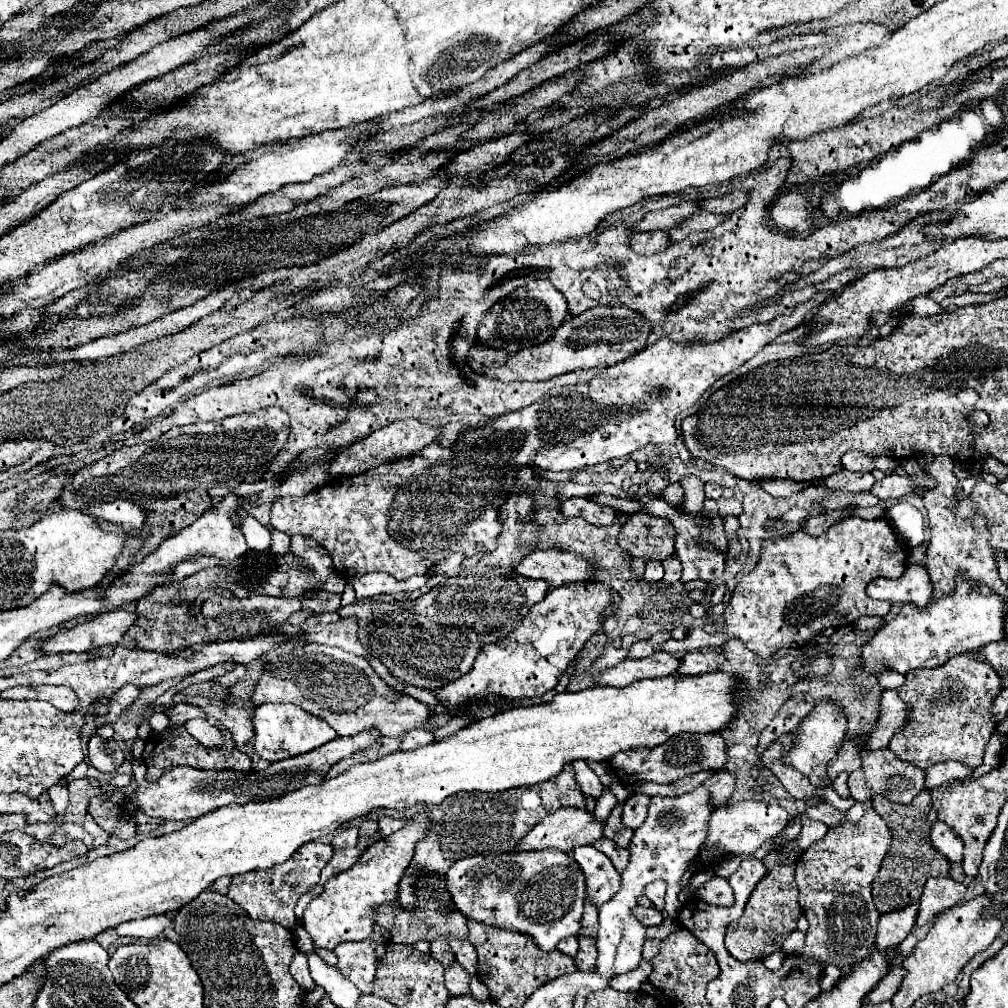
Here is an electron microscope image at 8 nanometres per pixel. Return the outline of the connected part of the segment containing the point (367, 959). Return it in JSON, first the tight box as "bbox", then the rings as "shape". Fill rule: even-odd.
{"bbox":[334,926,391,990],"shape":[[[379,926],[373,928],[373,934],[363,942],[343,942],[334,952],[337,955],[337,968],[341,968],[347,978],[357,984],[359,990],[371,990],[375,978],[375,948],[379,944],[391,942],[391,934]]]}

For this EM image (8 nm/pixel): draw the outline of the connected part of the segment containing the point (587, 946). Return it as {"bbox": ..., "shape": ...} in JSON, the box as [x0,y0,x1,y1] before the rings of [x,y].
{"bbox":[575,936,597,970],"shape":[[[579,936],[579,954],[575,956],[579,970],[591,970],[597,960],[597,938],[595,936]]]}

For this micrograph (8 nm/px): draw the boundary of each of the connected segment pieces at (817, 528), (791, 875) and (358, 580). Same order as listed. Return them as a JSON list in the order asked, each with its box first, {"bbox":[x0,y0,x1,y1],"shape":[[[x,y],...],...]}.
[{"bbox":[803,506,857,536],"shape":[[[847,506],[847,508],[827,510],[827,512],[819,514],[819,516],[809,518],[809,520],[805,522],[803,530],[807,530],[809,534],[815,534],[815,536],[817,536],[817,534],[829,530],[833,524],[839,524],[839,522],[843,522],[845,518],[849,518],[849,512],[853,512],[853,510],[857,510],[857,506]]]},{"bbox":[725,854,801,960],"shape":[[[767,854],[765,864],[769,868],[767,876],[757,884],[757,888],[749,896],[743,916],[737,922],[731,922],[725,932],[725,946],[729,954],[737,960],[761,960],[781,950],[783,940],[789,932],[797,928],[797,918],[801,916],[801,908],[797,902],[795,864],[791,862],[783,866],[779,862],[779,854]]]},{"bbox":[347,572,425,598],"shape":[[[371,572],[363,576],[355,576],[347,582],[357,598],[371,598],[377,594],[399,594],[399,592],[413,592],[425,584],[425,576],[411,576],[409,580],[397,580],[387,572]]]}]

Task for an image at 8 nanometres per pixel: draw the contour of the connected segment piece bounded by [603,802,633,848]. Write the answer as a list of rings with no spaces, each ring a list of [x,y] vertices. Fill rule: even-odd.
[[[619,802],[613,810],[611,810],[611,814],[609,814],[609,818],[607,818],[607,824],[605,824],[605,832],[603,832],[603,836],[607,836],[607,838],[611,838],[615,844],[619,844],[621,848],[627,848],[629,846],[629,842],[631,842],[631,836],[633,836],[633,830],[629,830],[629,828],[625,828],[623,824],[621,824],[621,808],[623,804]]]

